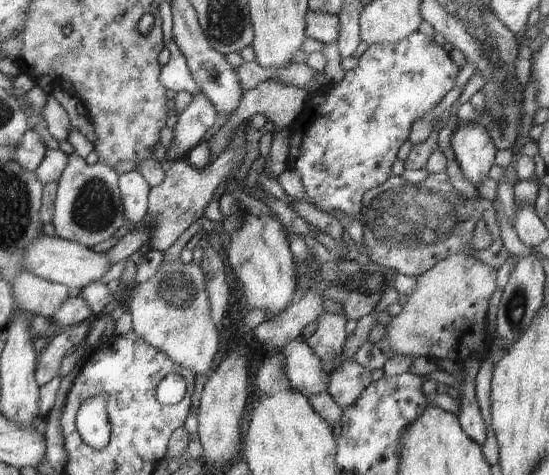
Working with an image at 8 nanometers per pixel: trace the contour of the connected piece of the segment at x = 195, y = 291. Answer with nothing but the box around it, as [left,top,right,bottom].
[128,257,220,376]

